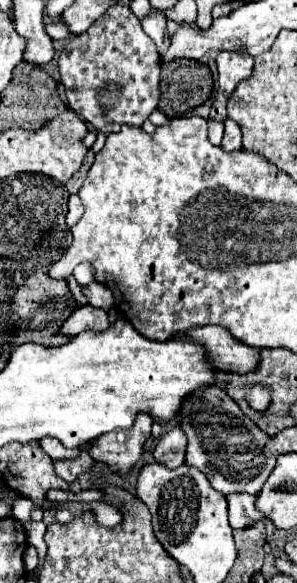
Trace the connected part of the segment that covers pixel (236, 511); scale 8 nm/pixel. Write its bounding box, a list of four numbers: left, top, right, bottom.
[227,493,263,529]

